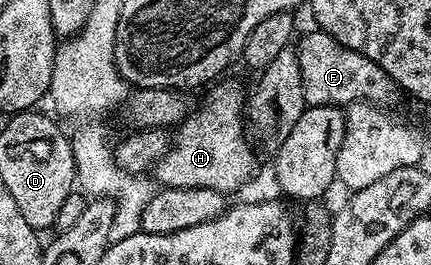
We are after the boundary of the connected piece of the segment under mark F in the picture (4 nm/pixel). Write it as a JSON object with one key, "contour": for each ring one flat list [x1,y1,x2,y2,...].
{"contour":[[314,30,308,36,300,35,297,40,297,55,301,66,301,82,305,90,308,105,333,104,346,106,356,104,359,100,382,105,383,100,397,92,397,85,391,81,389,74,377,66,377,62,369,62,365,54,357,50,349,50,337,42,329,33]]}

